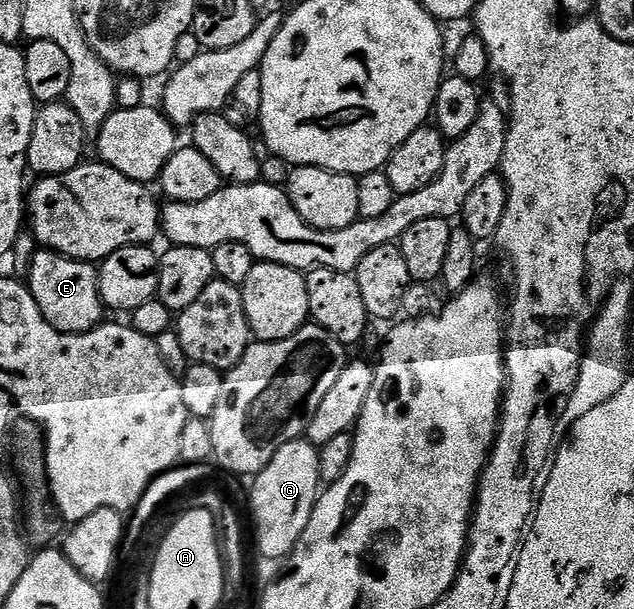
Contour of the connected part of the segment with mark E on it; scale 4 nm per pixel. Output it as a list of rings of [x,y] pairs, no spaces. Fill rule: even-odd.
[[[35,251],[29,262],[27,286],[35,297],[35,305],[39,305],[43,317],[54,329],[68,335],[78,335],[101,326],[107,308],[101,301],[97,272],[94,264],[80,263],[78,259],[68,259],[66,255],[54,251]]]

